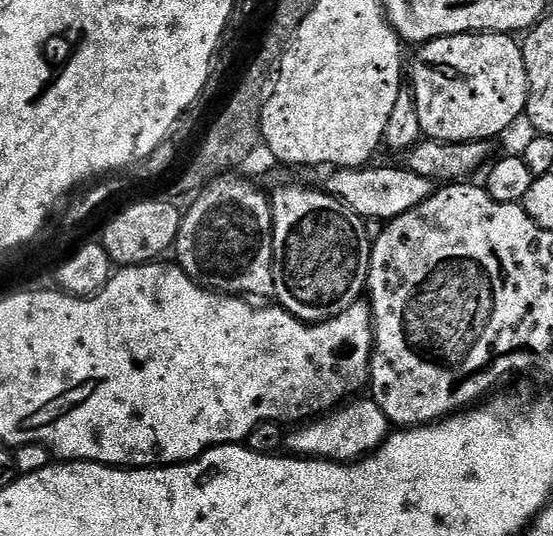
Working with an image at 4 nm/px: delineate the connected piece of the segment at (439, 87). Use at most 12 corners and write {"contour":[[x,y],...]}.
{"contour":[[454,34],[409,62],[433,142],[495,140],[527,109],[523,48]]}

